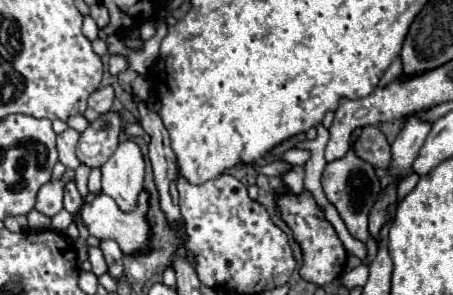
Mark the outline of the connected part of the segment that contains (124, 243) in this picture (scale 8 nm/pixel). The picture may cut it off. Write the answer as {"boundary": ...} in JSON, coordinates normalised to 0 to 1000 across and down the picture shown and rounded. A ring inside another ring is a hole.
{"boundary":[[[316,644],[307,658],[302,698],[289,719],[263,712],[263,698],[254,692],[249,671],[232,664],[232,658],[219,658],[219,664],[205,671],[201,692],[188,692],[188,705],[179,719],[179,739],[192,759],[201,800],[254,814],[276,868],[307,868],[307,861],[329,861],[333,854],[338,773],[333,773],[333,753],[329,753],[329,651],[325,644]]]}

